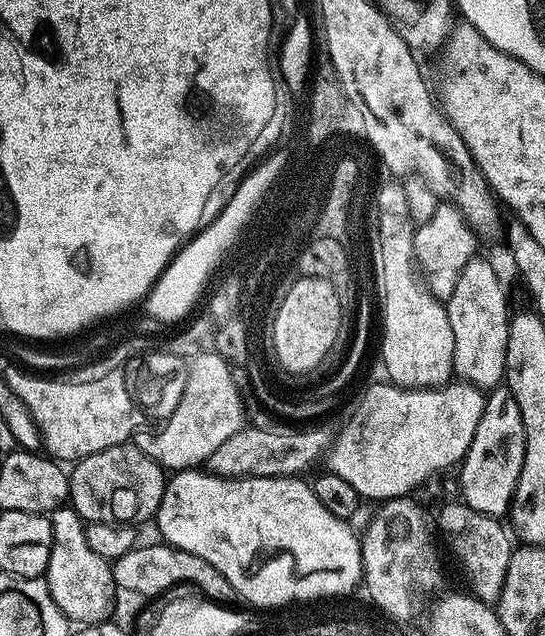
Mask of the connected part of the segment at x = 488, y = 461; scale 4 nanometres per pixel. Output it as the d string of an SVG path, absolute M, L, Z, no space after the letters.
M494 388L485 395L484 412L476 424L476 436L460 463L462 470L461 501L476 512L502 516L511 509L520 472L524 464L524 420L520 420L520 408L505 388Z

